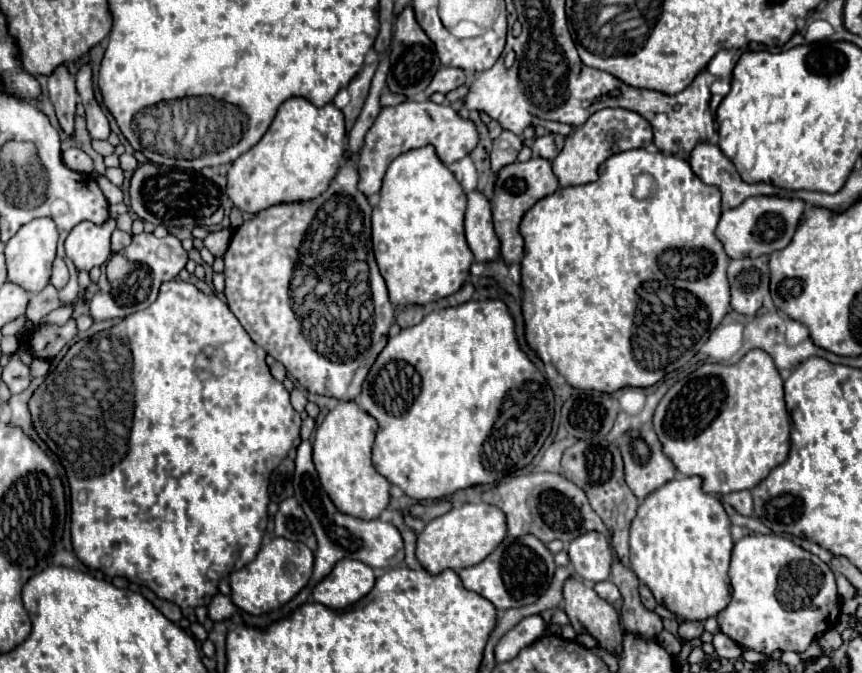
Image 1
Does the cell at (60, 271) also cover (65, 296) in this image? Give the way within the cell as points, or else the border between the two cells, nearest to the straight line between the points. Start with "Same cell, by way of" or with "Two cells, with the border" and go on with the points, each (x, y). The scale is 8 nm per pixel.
Two cells, with the border (58, 290), (62, 290), (69, 282), (69, 269), (67, 267), (67, 264)

